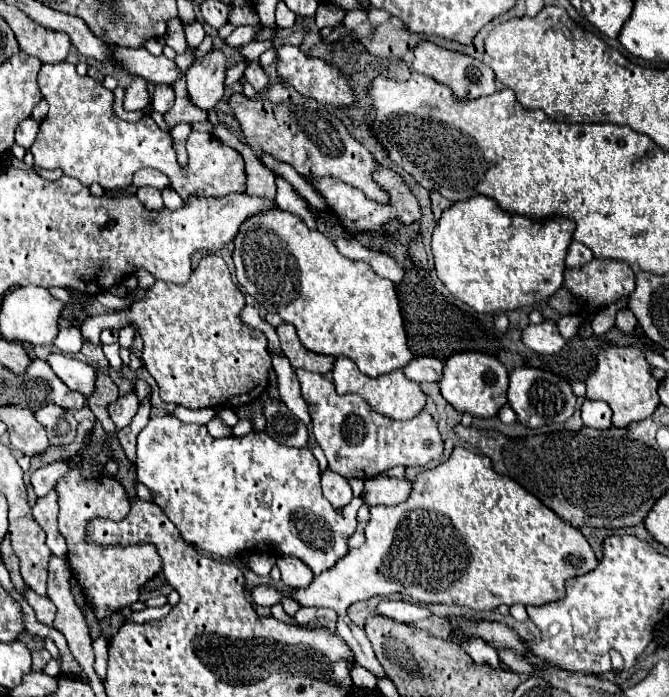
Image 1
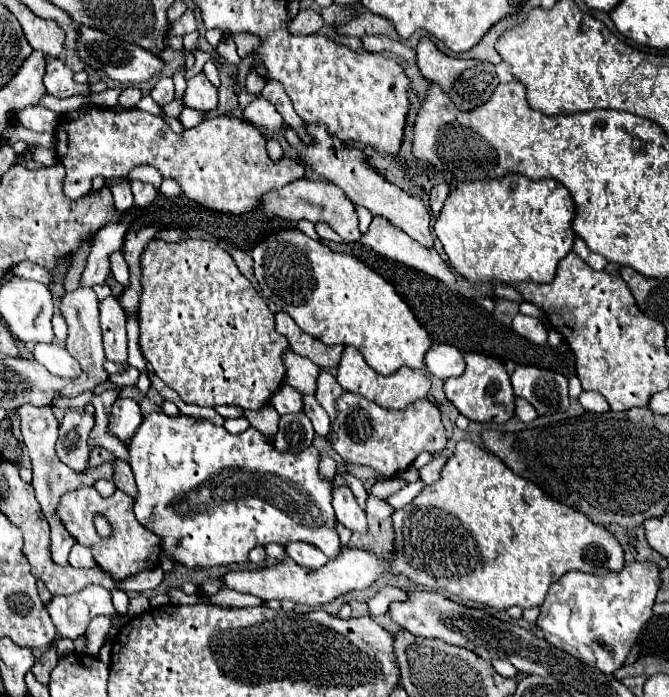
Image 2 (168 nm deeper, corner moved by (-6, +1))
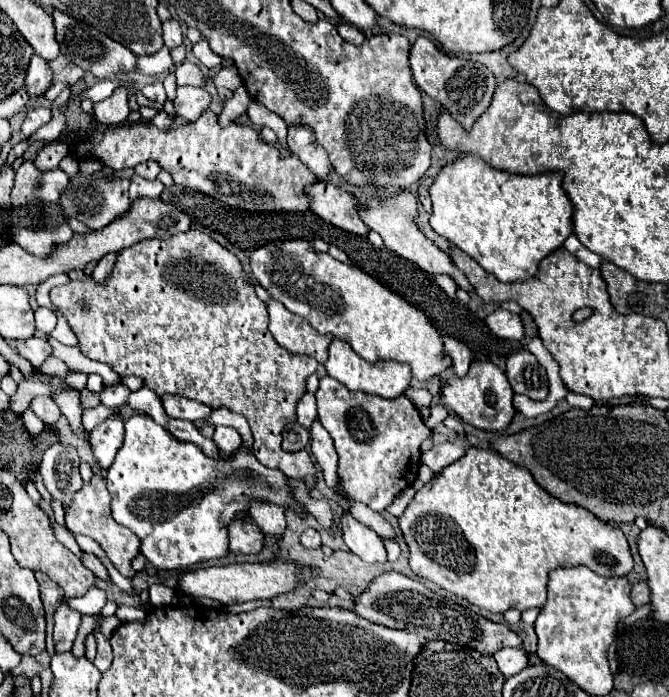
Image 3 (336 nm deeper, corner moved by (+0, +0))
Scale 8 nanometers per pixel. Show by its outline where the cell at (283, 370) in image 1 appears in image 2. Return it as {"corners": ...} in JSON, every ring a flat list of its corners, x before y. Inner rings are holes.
{"corners":[[303,393,303,413,311,419,317,435,321,435,321,437,329,435,329,417,327,417,325,409,317,403,317,399,309,393]]}

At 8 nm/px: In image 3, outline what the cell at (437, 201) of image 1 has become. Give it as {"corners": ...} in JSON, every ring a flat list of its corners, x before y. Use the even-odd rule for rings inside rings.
{"corners":[[423,178,419,184,419,202,423,204,423,208,427,212,431,212,431,198,429,198,429,186,431,186,433,178]]}

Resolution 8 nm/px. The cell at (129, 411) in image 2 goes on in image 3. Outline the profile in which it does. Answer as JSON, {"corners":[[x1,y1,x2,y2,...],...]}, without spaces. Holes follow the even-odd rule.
{"corners":[[121,416,105,420,97,428,93,428,89,434,89,444,91,444,91,452,93,452,97,466,101,470,107,470,113,464,115,454,123,444,123,420,121,420]]}

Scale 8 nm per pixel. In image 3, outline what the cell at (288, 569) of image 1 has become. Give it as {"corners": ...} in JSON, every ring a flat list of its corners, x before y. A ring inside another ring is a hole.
{"corners":[[307,528,307,530,303,532,303,536,301,536,301,544,303,544,305,548,319,548,319,546,321,546,321,536,319,536,319,532,317,532,315,528]]}

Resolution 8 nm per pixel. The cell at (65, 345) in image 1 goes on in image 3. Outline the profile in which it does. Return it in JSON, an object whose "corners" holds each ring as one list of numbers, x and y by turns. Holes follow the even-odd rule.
{"corners":[[37,308,35,312,35,326,39,332,49,334,57,324,57,314,51,308]]}

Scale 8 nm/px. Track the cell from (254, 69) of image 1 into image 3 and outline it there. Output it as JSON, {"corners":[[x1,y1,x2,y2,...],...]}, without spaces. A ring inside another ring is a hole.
{"corners":[[295,126,289,128,289,136,287,142,291,146,291,152,299,156,299,160,319,178,325,180,331,172,331,162,329,156,325,152,323,146,317,144,311,128,303,128,303,126]]}

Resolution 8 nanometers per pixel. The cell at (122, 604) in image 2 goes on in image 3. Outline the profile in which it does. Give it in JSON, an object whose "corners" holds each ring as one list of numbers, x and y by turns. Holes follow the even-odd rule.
{"corners":[[91,588,85,596,81,598,65,598,65,604,73,610,77,610,83,616,95,616,107,602,107,596,99,588]]}

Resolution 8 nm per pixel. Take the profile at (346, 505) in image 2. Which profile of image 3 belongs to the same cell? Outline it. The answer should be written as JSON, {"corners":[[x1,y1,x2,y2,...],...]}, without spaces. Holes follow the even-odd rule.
{"corners":[[353,516,341,518,343,540,353,554,357,554,365,562,387,562,387,550,383,540,367,526,359,524]]}

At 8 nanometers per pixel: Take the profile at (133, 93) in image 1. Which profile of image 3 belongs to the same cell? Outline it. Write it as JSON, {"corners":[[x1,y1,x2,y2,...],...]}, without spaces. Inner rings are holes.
{"corners":[[117,90,113,96,93,104,93,118,103,126,119,126,129,116,127,90]]}

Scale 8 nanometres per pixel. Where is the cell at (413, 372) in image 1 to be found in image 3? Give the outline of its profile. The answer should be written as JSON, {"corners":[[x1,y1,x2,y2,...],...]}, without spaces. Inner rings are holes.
{"corners":[[447,336,447,338,443,340,443,344,445,344,447,354,449,354,451,360,453,360,451,372,453,372,455,376,463,378,463,376,469,372,469,366,471,366,471,362,473,362,473,352,467,348,467,344,463,344,461,340,455,340,455,338,451,338,451,336]]}

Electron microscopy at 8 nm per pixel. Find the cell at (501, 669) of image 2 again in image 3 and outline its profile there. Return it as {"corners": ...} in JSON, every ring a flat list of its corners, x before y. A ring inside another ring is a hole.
{"corners":[[511,646,501,648,493,656,495,656,495,660,497,660,497,664,505,676,513,676,529,664,529,656,523,648,511,648]]}

